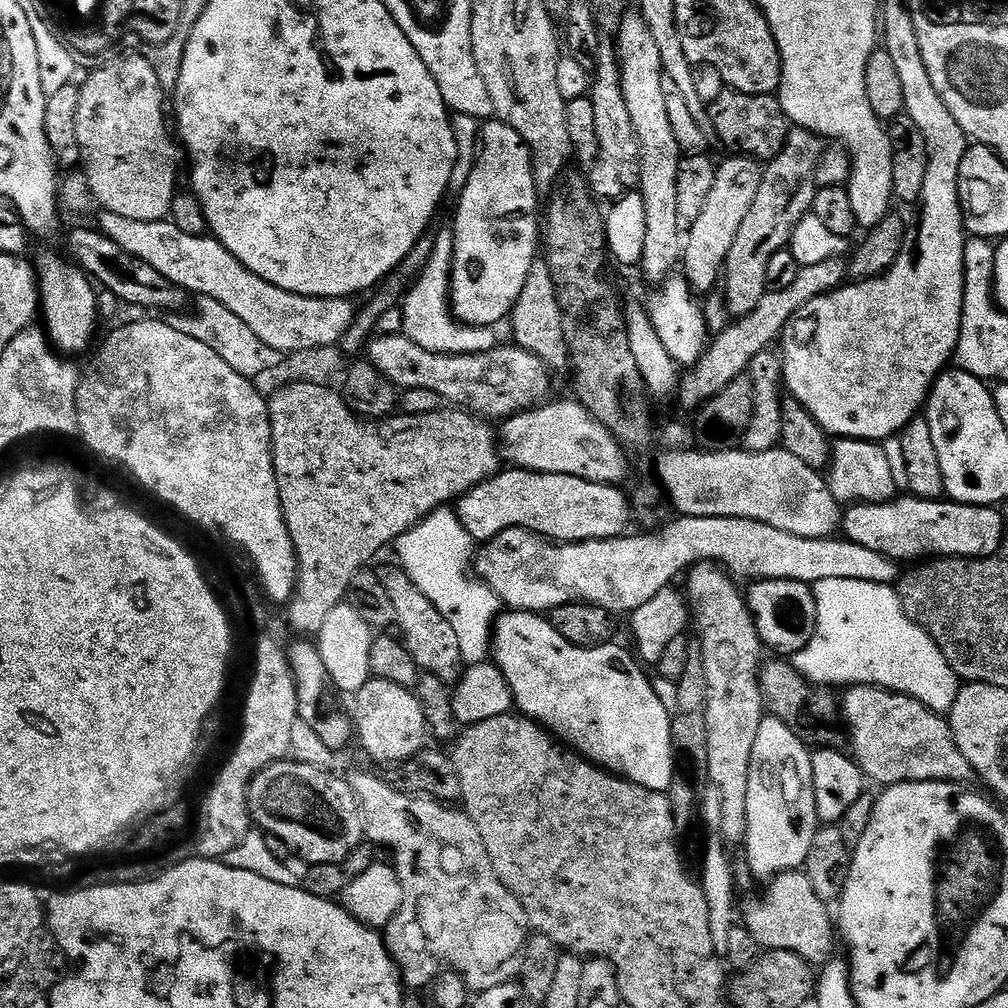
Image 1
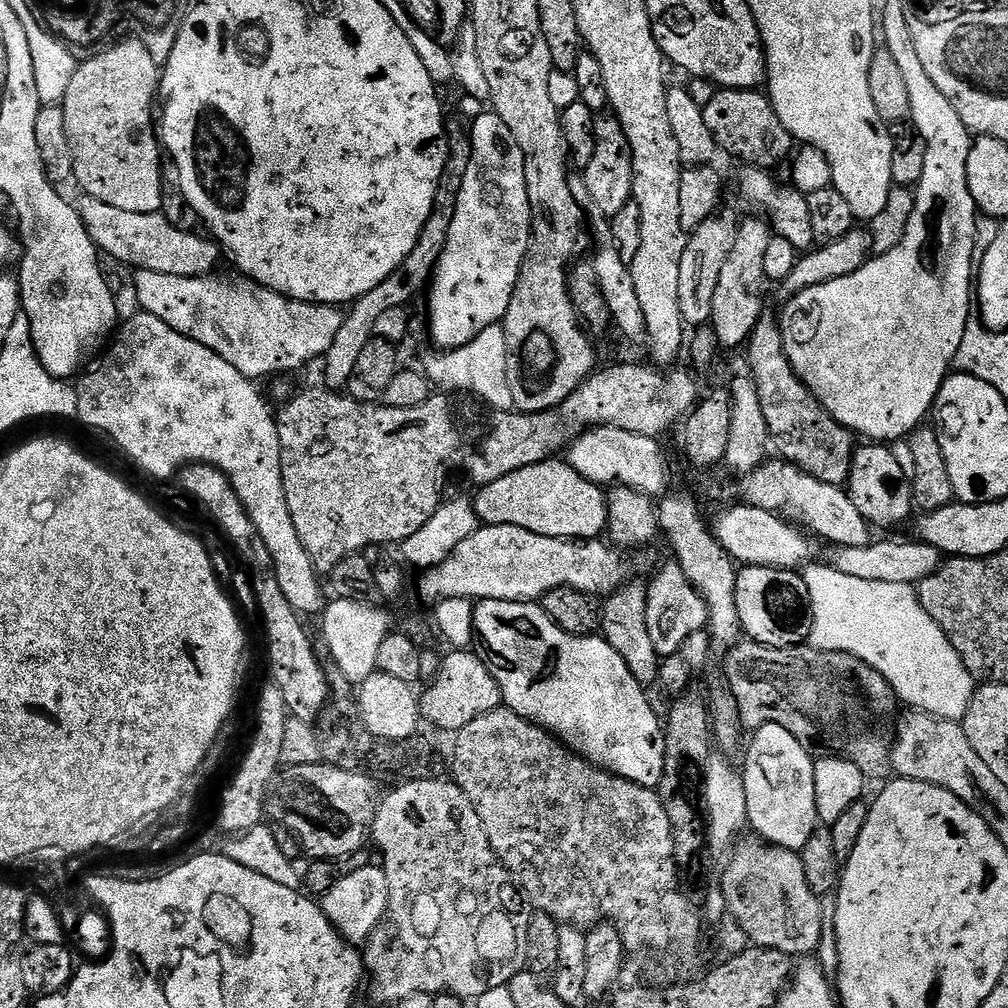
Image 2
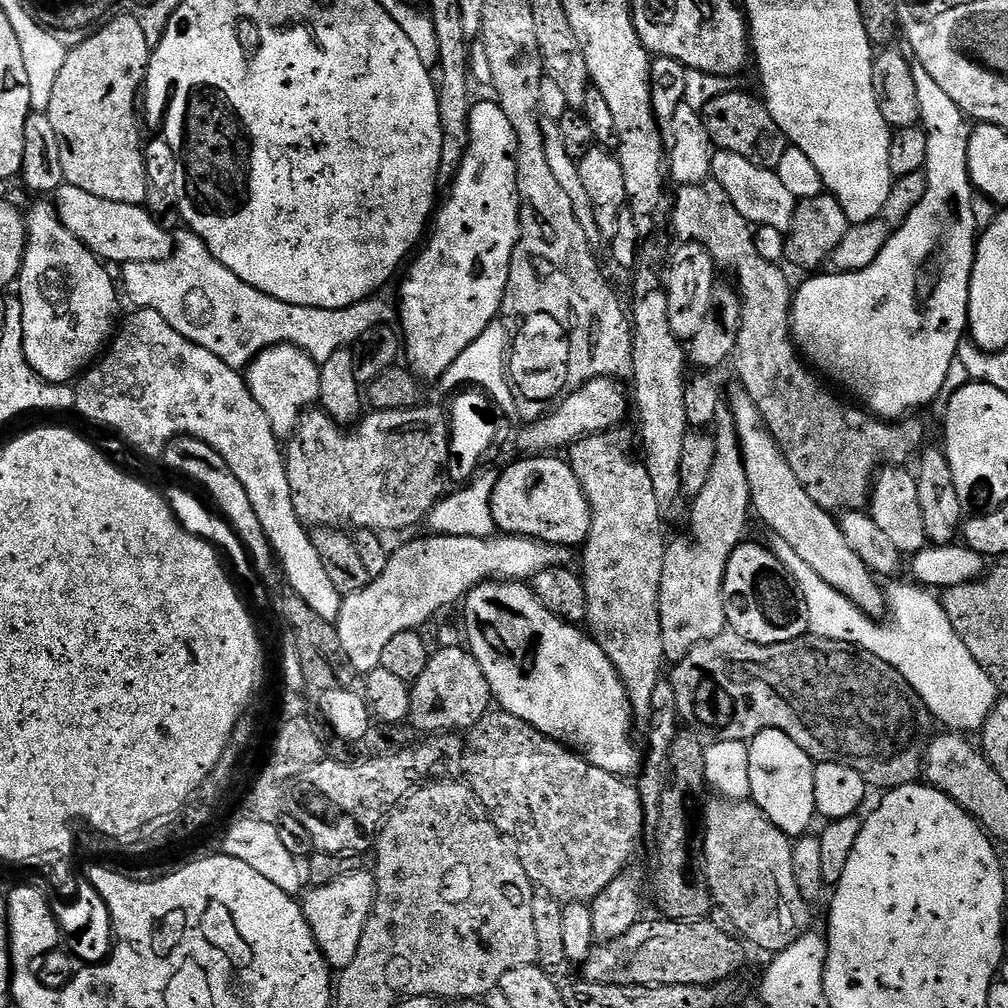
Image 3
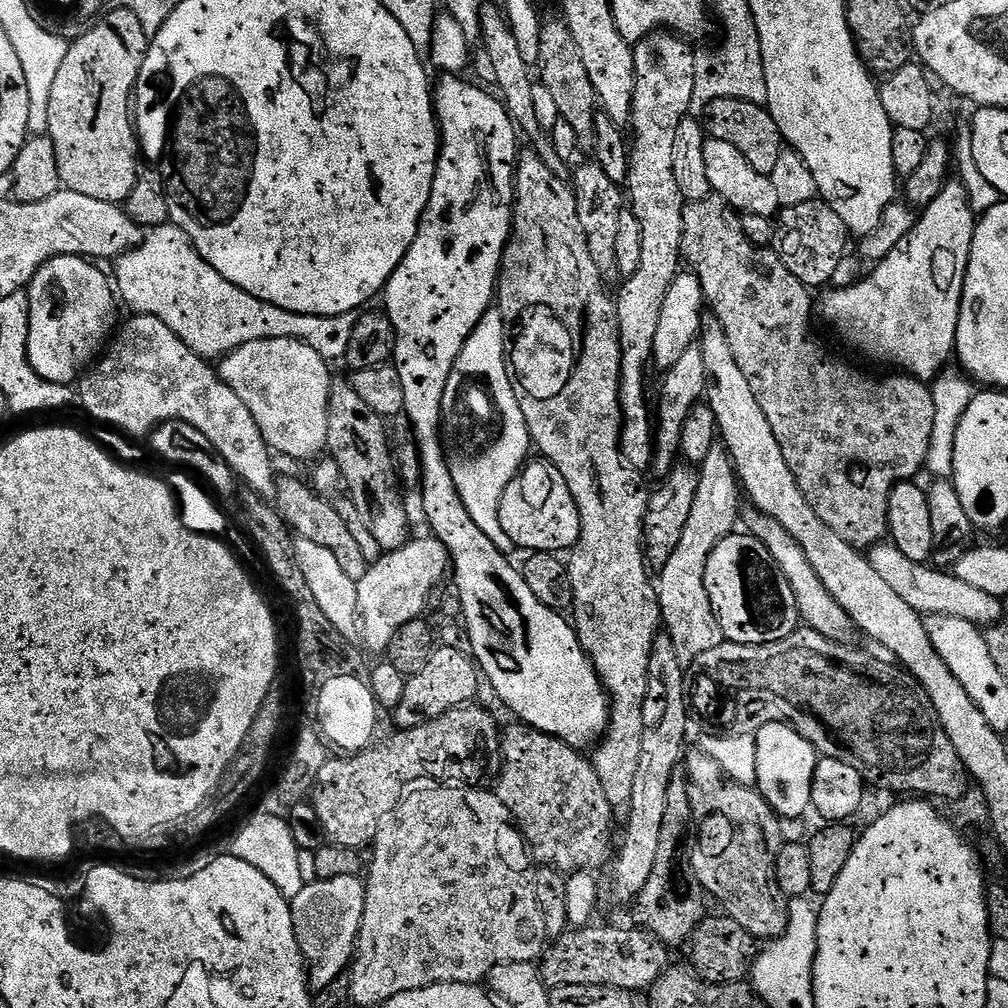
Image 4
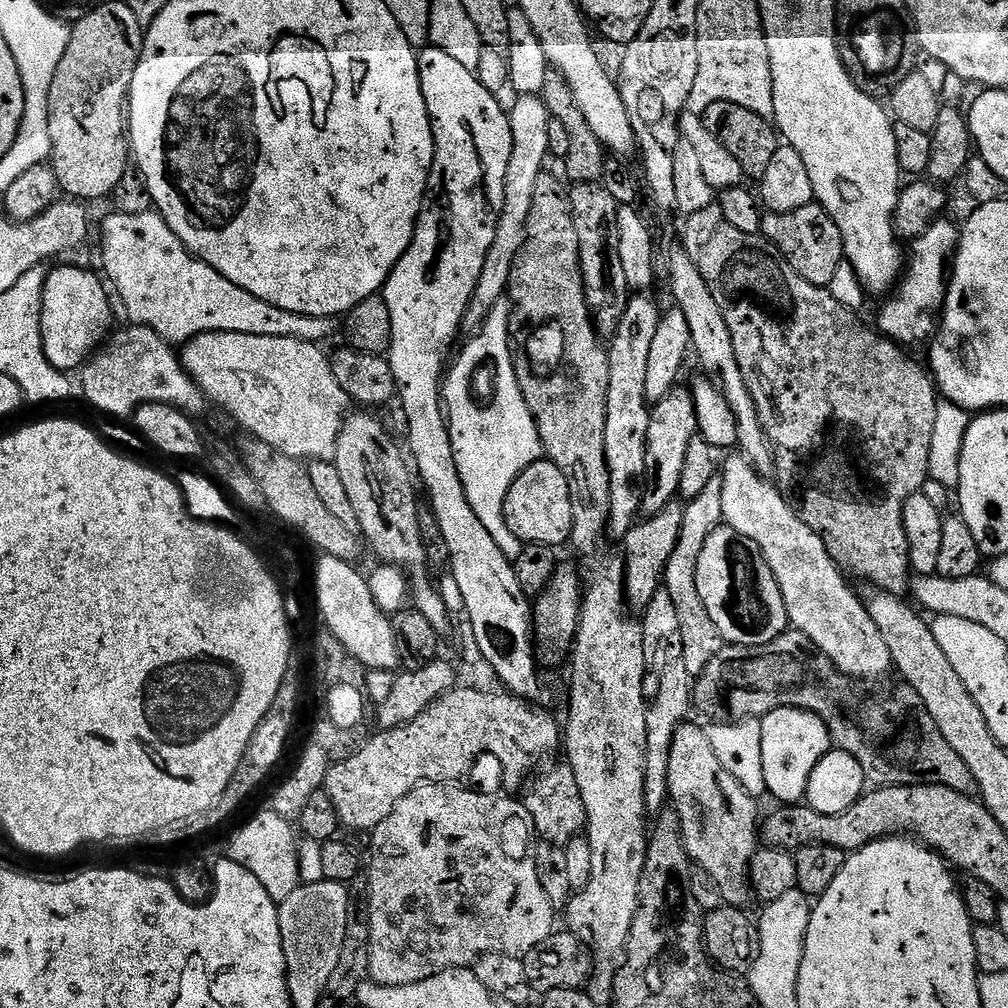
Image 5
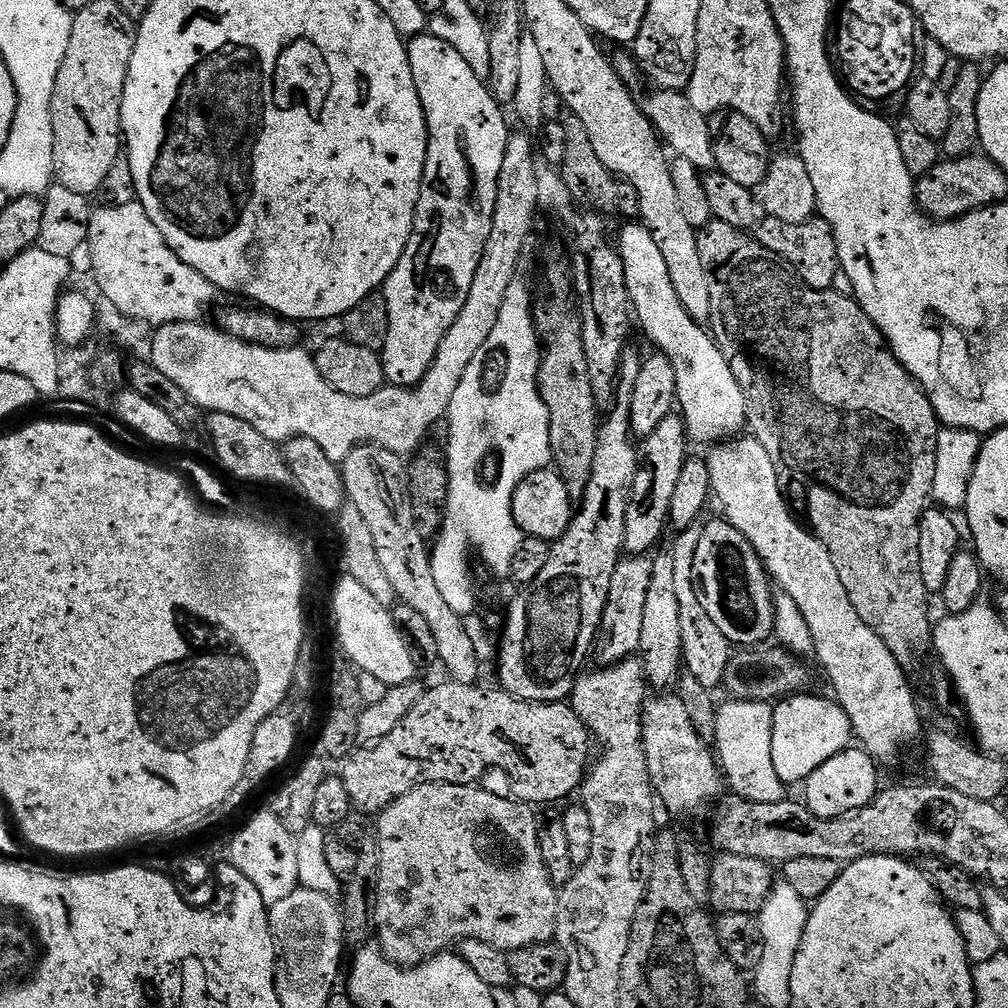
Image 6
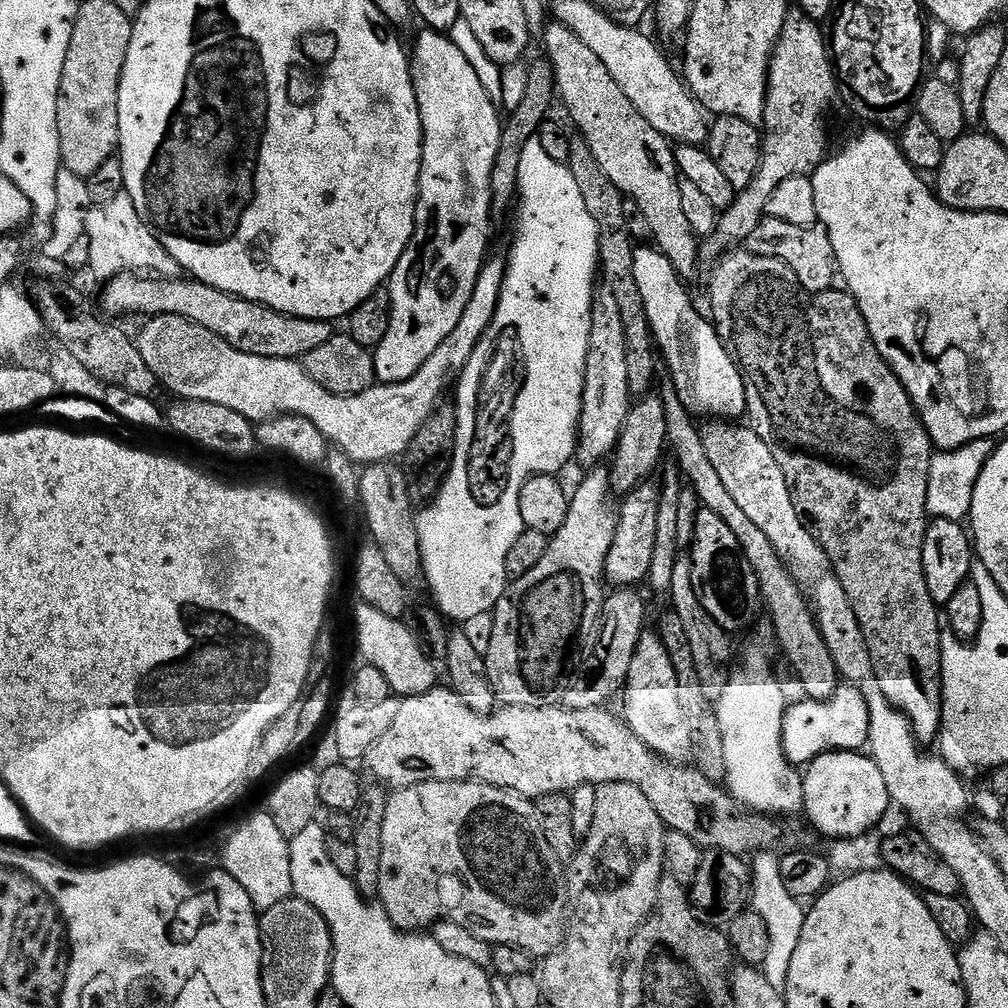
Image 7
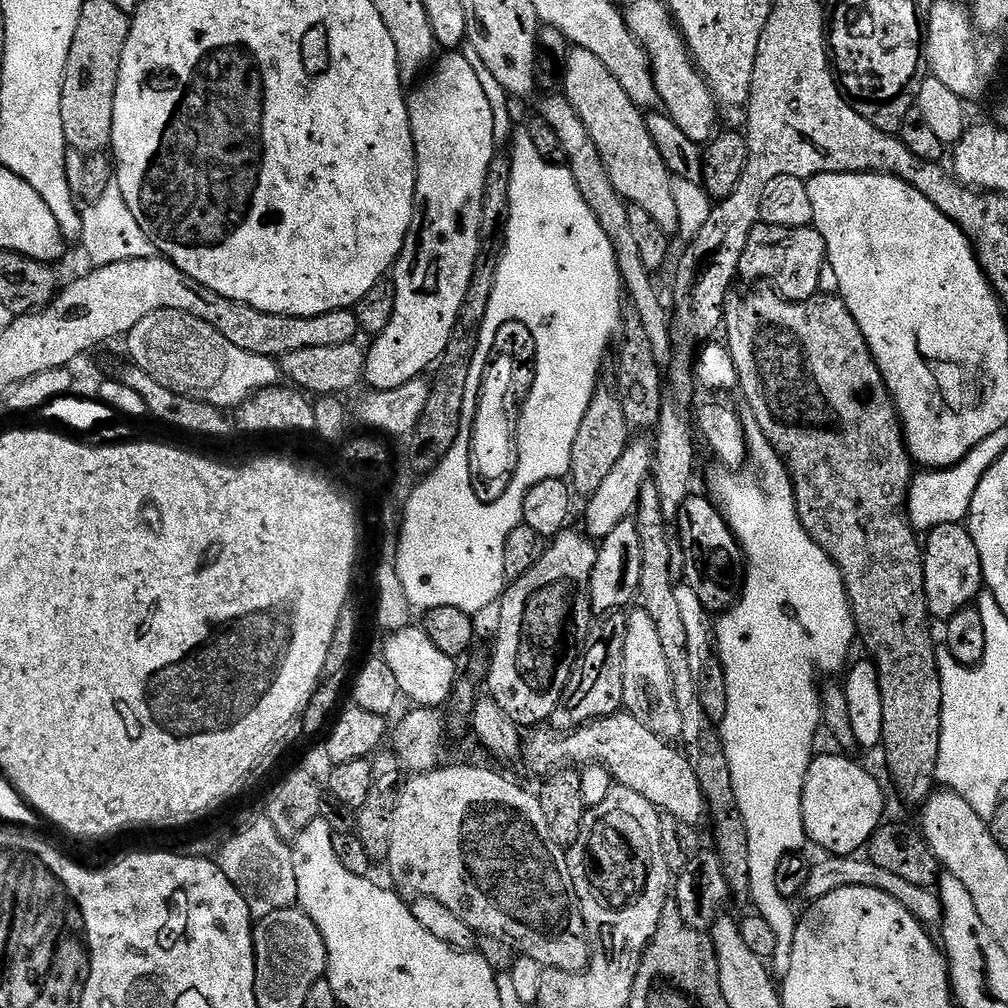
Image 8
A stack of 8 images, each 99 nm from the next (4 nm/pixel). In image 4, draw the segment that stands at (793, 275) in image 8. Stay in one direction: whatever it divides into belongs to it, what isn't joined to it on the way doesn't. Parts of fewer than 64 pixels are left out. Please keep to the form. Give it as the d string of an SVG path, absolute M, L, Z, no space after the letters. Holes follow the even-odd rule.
M817 198L802 202L802 206L781 207L775 226L774 250L782 258L786 270L790 270L790 274L794 274L794 278L798 278L798 282L802 282L810 290L831 285L831 280L835 278L836 271L844 260L850 233L842 218L834 214L829 204Z

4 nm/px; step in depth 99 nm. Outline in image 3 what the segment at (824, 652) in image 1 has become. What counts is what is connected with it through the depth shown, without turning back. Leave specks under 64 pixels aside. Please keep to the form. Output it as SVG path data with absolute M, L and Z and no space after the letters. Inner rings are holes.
M772 536L770 540L772 552L790 570L794 582L802 590L808 607L808 630L813 636L821 636L834 642L853 644L856 648L874 654L874 658L882 658L920 696L921 705L932 712L948 730L960 734L979 733L988 721L988 715L996 705L998 689L990 674L974 662L974 654L966 650L966 642L954 630L950 618L944 612L944 605L936 600L929 589L914 582L908 584L892 584L886 588L886 619L877 622L867 616L850 598L846 598L834 586L822 582L814 570L784 539Z

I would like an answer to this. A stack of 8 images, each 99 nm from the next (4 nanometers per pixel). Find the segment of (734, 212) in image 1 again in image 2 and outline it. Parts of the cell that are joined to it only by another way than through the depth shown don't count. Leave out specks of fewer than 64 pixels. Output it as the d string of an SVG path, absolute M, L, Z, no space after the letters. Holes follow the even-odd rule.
M723 212L713 215L689 235L686 254L682 254L678 306L682 306L682 318L688 326L707 324L712 318L714 289L718 287L718 278L722 274L723 264L726 263L726 254L730 254L730 246L734 242L738 227L737 217L734 218L730 213Z

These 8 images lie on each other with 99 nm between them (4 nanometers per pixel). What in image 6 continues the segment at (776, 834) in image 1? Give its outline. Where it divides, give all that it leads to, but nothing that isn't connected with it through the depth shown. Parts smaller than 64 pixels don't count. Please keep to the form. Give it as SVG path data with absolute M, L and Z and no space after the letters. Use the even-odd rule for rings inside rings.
M797 694L784 699L772 709L772 757L774 770L785 786L799 785L807 780L822 762L834 758L853 743L850 718L835 699Z

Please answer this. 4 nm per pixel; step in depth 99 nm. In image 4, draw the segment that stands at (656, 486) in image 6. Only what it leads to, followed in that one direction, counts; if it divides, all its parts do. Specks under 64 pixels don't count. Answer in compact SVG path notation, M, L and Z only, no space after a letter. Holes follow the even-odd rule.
M693 346L682 354L679 362L663 373L664 385L660 388L660 406L654 410L654 472L663 478L676 467L681 455L680 439L686 420L696 404L705 399L708 391L706 378L706 362L703 347Z

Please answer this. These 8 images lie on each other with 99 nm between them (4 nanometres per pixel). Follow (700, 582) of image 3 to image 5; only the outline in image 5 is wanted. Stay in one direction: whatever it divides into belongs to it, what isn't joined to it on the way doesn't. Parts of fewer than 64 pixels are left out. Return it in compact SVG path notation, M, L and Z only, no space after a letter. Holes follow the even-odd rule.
M715 478L693 500L687 501L682 522L682 534L678 538L678 546L674 546L674 554L670 554L670 562L664 571L663 587L668 589L670 598L674 598L674 607L678 610L678 622L682 625L682 654L686 657L686 670L695 678L714 662L714 658L726 647L723 634L714 626L714 621L702 606L702 598L698 598L698 554L702 554L702 546L706 546L706 538L715 528L721 527L723 482Z

